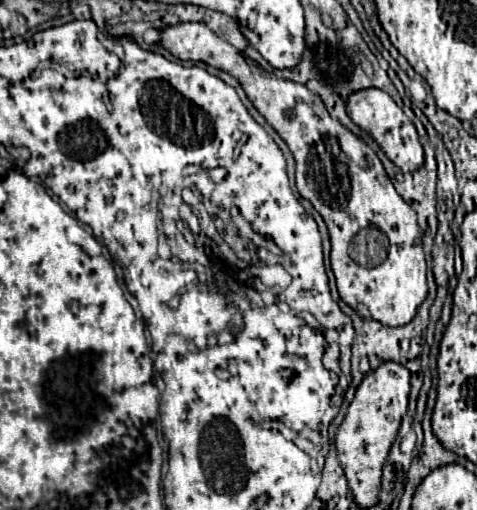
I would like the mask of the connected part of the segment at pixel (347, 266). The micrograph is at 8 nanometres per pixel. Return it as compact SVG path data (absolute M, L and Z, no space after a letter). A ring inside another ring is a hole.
M181 22L167 26L161 30L159 44L179 60L205 62L239 80L247 98L293 152L297 164L297 190L315 206L329 228L331 268L337 278L341 300L351 308L365 304L371 318L381 324L407 324L427 296L425 254L421 248L417 214L397 194L377 154L359 136L333 120L323 102L304 85L283 78L279 80L273 74L259 70L257 64L249 66L247 58L237 48L221 40L205 24Z

